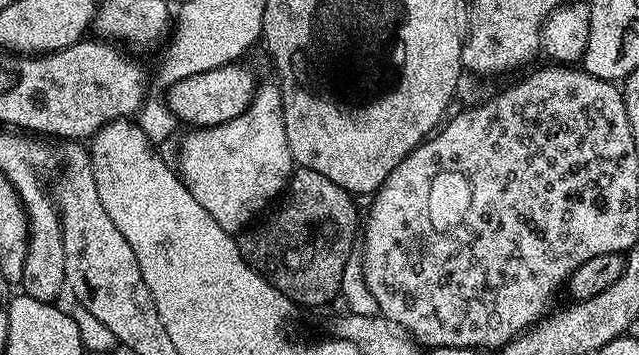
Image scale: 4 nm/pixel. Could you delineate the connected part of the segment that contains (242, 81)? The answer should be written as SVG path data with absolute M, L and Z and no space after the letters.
M240 61L231 62L227 66L179 80L167 94L167 105L178 123L185 125L186 122L189 128L204 128L227 124L227 120L235 120L235 116L242 114L257 92L259 78L241 65Z

